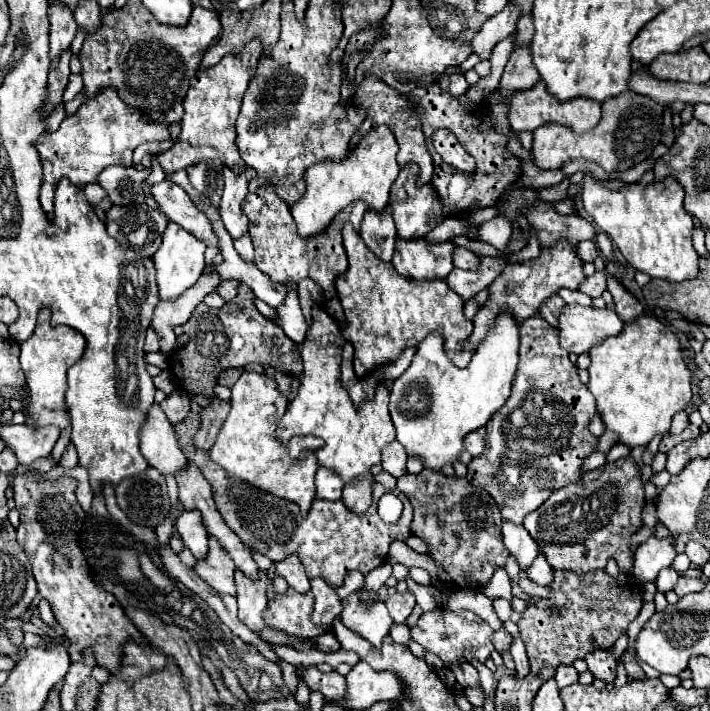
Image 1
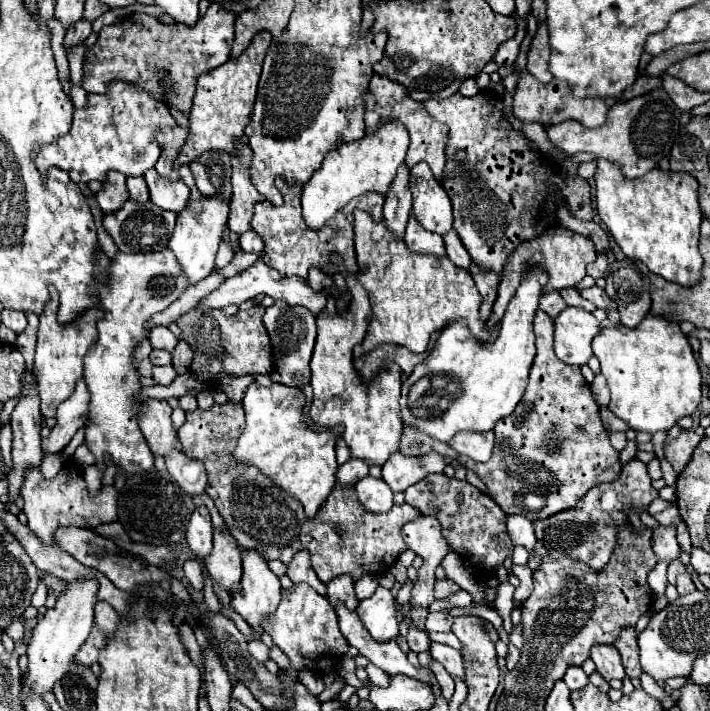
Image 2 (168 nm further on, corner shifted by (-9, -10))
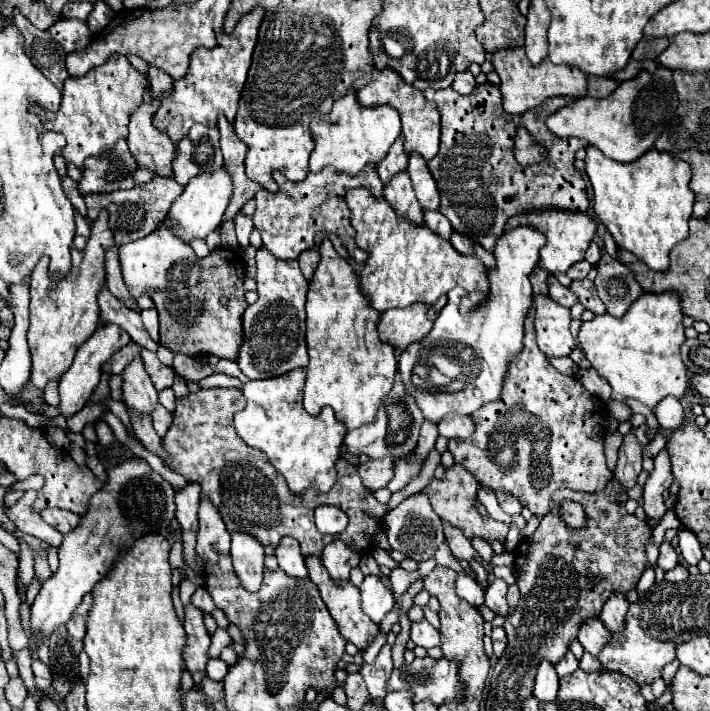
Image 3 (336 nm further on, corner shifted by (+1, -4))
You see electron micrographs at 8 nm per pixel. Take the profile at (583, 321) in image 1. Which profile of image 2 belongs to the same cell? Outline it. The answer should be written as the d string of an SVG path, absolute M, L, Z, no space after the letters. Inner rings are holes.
M566 307L554 319L554 351L560 361L568 365L586 365L592 357L590 341L598 335L600 327L592 313L584 309Z

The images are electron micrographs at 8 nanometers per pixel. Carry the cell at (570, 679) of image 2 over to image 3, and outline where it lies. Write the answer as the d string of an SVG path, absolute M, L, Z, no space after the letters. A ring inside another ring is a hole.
M570 651L556 663L556 673L558 673L558 677L572 675L576 669L578 669L578 659L576 659Z

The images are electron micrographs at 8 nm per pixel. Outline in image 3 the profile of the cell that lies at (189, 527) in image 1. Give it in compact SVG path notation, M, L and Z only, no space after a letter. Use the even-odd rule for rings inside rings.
M188 483L182 491L176 493L176 519L182 531L198 531L198 503L200 503L200 485Z

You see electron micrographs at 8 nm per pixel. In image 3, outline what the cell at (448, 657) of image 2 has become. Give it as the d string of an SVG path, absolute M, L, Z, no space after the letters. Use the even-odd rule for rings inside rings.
M420 621L420 623L412 623L412 637L410 637L418 647L424 649L432 649L432 647L440 647L440 633L428 623L428 621Z

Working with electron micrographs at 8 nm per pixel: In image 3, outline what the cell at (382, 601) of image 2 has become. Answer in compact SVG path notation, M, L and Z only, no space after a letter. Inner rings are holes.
M368 575L360 585L360 593L362 593L362 611L374 623L380 623L384 615L390 613L394 607L392 591L380 581L378 575Z

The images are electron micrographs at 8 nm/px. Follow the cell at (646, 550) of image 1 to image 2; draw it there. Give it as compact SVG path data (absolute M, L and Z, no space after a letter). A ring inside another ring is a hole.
M656 527L654 529L654 553L658 555L658 559L666 559L668 563L672 559L678 559L680 557L680 545L676 543L676 527Z

